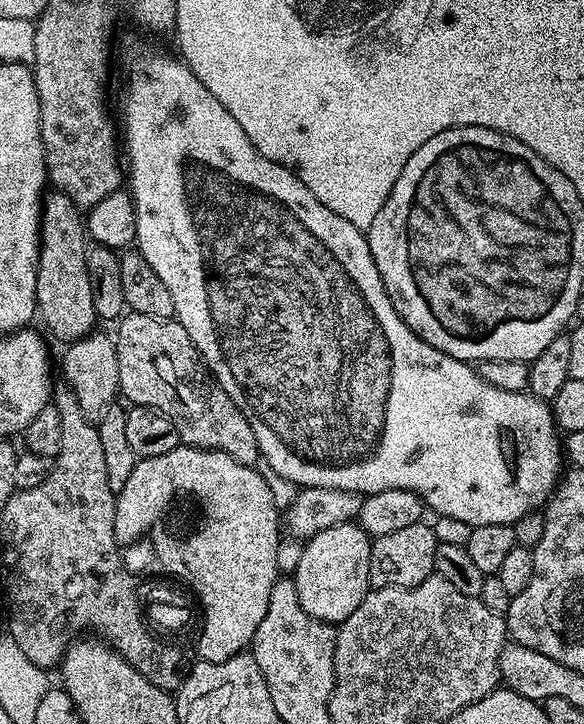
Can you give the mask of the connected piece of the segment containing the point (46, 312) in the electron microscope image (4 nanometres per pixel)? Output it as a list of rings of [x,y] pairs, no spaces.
[[[55,190],[49,191],[42,201],[42,231],[40,234],[40,257],[38,258],[38,290],[36,291],[36,307],[38,309],[39,319],[44,319],[44,324],[63,342],[71,342],[80,340],[89,332],[97,327],[98,317],[94,310],[94,294],[90,294],[90,278],[86,274],[86,254],[84,253],[84,245],[86,243],[86,220],[82,215],[81,209],[76,207],[74,202],[70,202],[70,198],[64,192]]]

